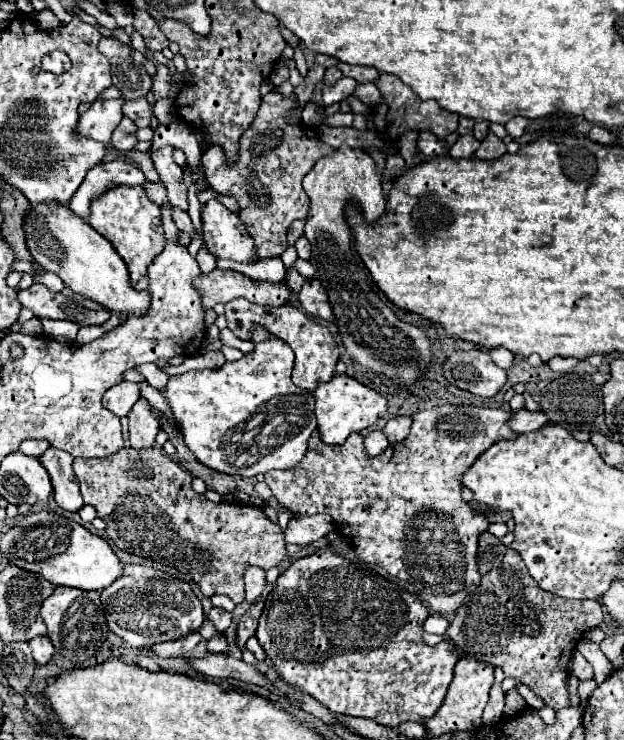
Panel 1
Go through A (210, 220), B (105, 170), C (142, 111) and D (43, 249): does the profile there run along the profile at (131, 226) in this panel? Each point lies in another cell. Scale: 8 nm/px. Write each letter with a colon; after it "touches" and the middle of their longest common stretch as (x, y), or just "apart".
A: apart
B: touches (106, 192)
C: apart
D: touches (113, 248)

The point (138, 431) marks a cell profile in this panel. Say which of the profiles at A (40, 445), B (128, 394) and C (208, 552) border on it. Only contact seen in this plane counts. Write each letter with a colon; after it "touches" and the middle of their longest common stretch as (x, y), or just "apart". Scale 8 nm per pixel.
A: apart
B: touches (133, 405)
C: touches (141, 448)

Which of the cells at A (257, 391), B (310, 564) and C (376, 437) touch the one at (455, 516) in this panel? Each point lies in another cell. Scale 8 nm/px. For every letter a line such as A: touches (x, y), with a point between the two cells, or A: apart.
A: touches (299, 461)
B: touches (383, 568)
C: touches (370, 454)

